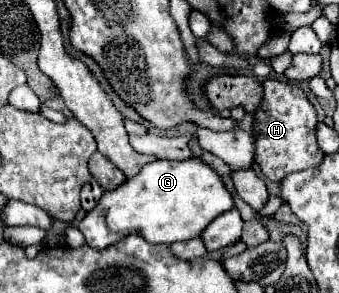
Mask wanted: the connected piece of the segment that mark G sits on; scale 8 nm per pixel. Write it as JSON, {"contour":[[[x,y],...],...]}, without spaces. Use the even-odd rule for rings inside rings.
{"contour":[[[153,160],[133,178],[127,178],[117,190],[103,192],[97,206],[81,220],[79,230],[85,242],[97,250],[125,238],[133,230],[149,244],[173,244],[179,240],[197,238],[207,224],[219,214],[233,208],[233,196],[221,178],[201,160]]]}

